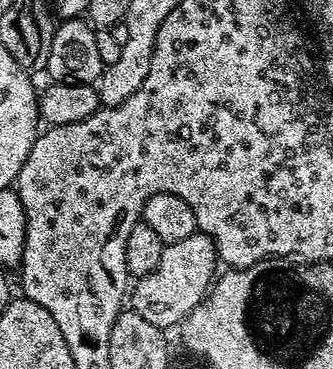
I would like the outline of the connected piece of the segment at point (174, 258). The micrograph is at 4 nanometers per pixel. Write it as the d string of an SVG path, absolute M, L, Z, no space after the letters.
M198 231L187 235L187 239L170 241L165 246L157 269L132 286L131 307L143 315L147 323L155 323L155 327L162 331L169 331L172 325L180 326L190 311L204 302L218 272L217 265L217 248L207 234Z

